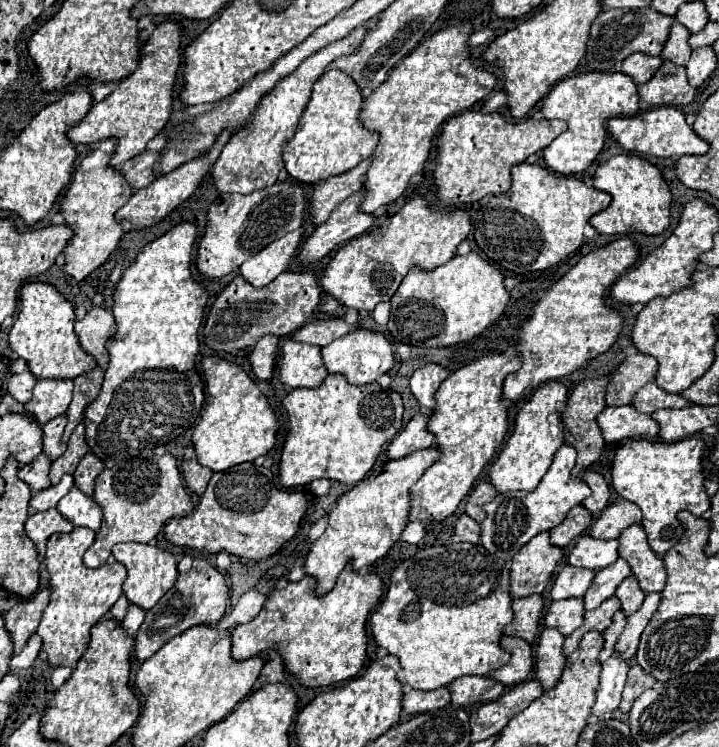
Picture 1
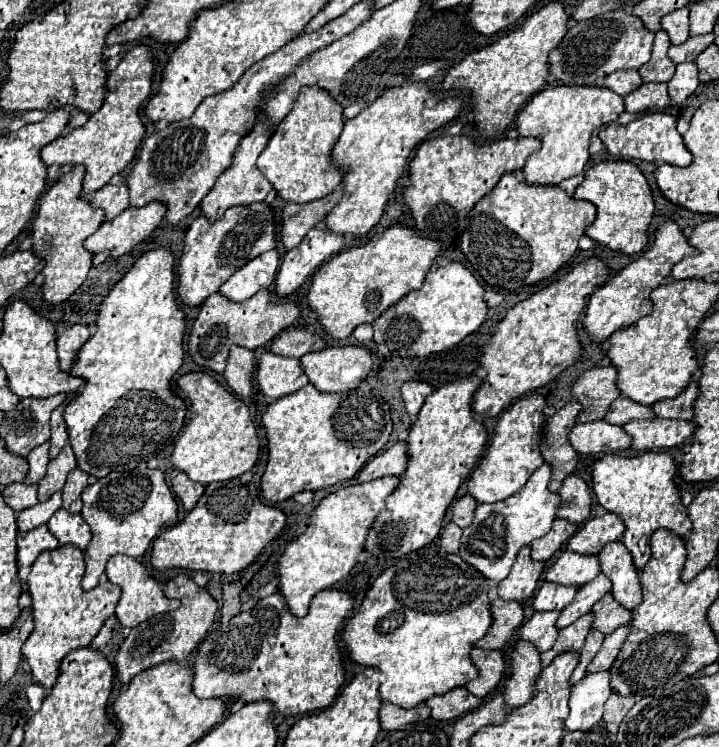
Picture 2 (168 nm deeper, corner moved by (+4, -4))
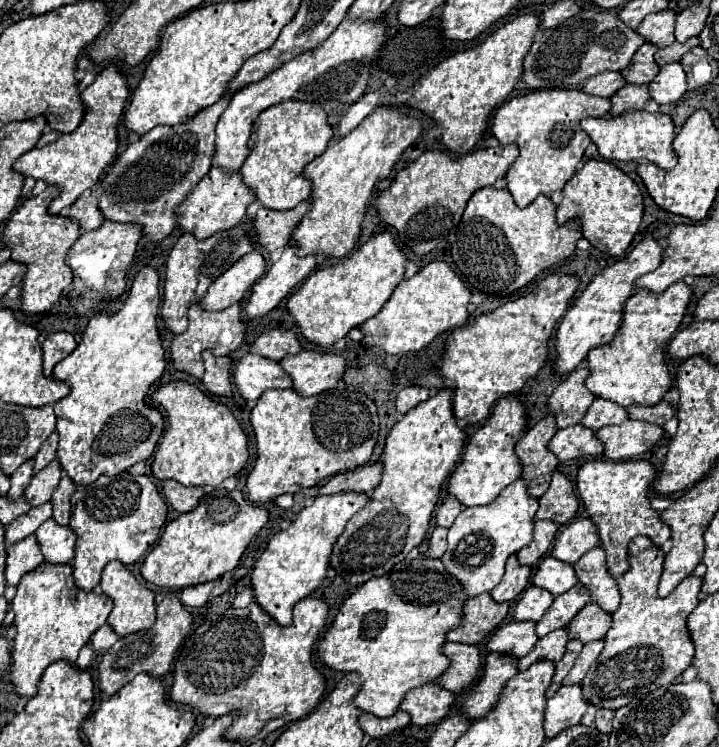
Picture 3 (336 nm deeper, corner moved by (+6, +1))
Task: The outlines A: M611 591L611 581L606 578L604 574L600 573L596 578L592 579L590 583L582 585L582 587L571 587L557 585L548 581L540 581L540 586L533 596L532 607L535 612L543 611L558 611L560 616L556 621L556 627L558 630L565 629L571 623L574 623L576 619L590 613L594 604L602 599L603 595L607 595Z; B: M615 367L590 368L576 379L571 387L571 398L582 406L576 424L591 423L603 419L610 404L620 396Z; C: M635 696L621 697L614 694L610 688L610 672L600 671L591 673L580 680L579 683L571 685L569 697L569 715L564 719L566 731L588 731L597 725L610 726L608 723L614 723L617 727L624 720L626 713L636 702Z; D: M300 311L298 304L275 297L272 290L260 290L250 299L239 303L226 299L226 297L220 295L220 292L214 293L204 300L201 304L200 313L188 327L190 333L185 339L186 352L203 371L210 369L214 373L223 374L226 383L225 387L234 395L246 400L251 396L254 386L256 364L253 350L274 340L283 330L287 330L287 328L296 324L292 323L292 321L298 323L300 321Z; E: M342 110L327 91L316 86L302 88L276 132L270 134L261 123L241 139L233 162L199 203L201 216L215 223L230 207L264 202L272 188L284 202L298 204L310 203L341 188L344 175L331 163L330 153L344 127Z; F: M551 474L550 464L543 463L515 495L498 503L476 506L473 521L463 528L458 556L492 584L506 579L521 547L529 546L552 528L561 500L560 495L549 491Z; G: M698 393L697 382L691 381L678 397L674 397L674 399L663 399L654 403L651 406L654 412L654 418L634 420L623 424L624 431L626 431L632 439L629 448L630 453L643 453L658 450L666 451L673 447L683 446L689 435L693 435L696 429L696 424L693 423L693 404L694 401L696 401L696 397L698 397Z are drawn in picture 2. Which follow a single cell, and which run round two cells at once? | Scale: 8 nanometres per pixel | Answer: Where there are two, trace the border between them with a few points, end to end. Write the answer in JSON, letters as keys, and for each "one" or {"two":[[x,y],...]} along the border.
{"A":{"two":[[578,587],[573,598],[558,611]]},"B":"one","C":{"two":[[613,692],[605,700],[601,717],[602,722]]},"D":{"two":[[252,350],[239,345],[233,345],[228,351],[223,373]]},"E":{"two":[[271,134],[267,143],[256,157],[255,165],[272,187]]},"F":"one","G":{"two":[[655,416],[674,418],[692,421]]}}

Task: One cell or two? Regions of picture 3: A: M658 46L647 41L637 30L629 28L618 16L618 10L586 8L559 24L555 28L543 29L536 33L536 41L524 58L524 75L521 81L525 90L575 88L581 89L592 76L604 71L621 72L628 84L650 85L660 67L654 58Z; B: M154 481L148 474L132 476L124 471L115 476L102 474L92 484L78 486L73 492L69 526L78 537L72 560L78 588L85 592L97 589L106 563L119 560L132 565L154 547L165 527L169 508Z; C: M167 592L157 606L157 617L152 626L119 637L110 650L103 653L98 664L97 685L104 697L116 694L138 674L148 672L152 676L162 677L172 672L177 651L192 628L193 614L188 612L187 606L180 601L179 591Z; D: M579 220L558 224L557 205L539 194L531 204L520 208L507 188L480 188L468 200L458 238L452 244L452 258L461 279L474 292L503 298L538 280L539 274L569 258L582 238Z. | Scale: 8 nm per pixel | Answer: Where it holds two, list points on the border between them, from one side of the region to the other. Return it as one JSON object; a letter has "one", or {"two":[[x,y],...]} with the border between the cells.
{"A":{"two":[[647,41],[635,52],[628,65],[620,71]]},"B":"one","C":"one","D":"one"}

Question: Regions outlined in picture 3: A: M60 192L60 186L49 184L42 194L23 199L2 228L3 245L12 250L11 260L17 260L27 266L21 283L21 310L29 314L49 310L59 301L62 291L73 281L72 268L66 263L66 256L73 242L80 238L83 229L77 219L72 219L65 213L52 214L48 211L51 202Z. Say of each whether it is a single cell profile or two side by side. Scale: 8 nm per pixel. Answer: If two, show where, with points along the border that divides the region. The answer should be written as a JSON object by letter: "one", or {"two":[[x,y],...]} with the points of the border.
{"A":"one"}

